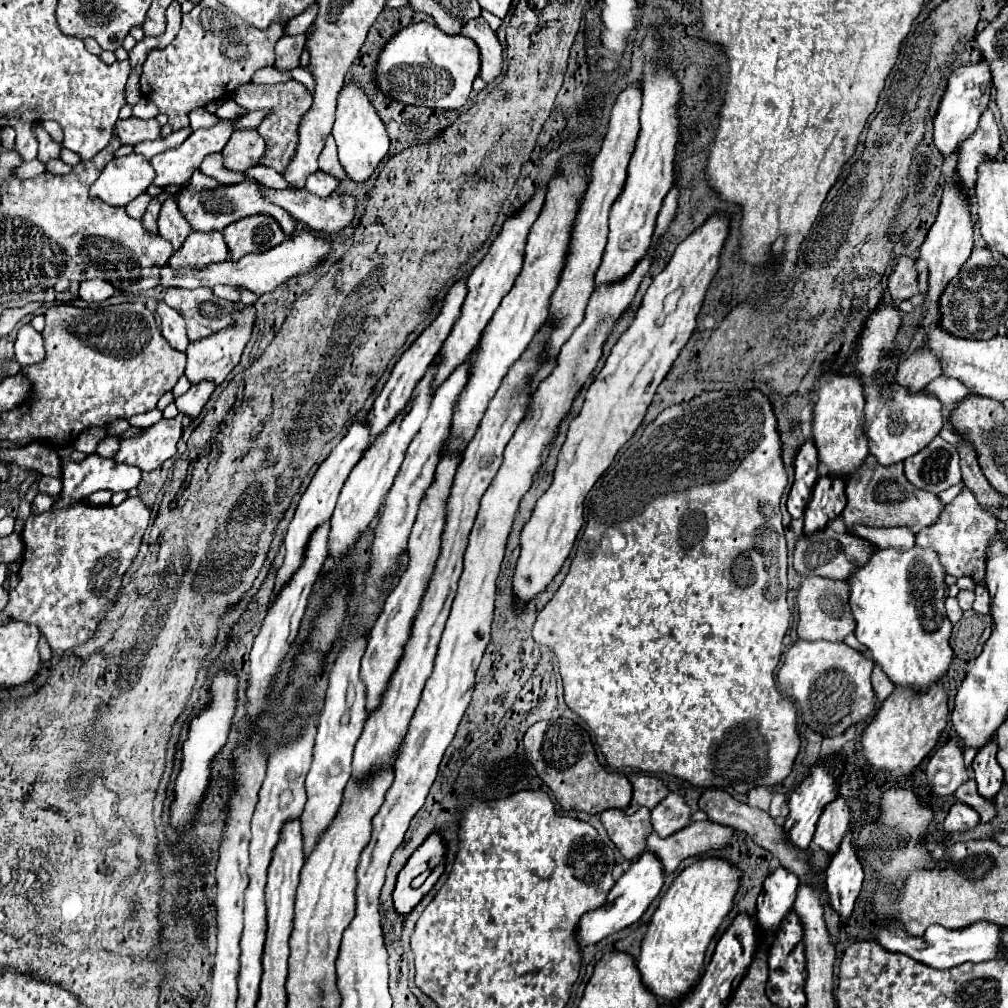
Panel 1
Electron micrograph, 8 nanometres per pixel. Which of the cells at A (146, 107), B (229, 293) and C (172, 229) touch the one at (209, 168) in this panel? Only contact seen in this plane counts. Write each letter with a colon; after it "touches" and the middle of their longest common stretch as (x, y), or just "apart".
A: apart
B: apart
C: apart

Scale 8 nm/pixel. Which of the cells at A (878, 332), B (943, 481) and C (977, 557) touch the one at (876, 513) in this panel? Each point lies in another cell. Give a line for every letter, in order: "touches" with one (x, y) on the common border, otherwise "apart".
A: touches (883, 464)
B: touches (913, 485)
C: touches (932, 523)

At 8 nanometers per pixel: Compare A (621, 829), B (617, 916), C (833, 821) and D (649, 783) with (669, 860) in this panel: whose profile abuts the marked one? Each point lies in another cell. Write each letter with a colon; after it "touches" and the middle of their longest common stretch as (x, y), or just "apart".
A: touches (647, 840)
B: touches (659, 860)
C: apart
D: apart

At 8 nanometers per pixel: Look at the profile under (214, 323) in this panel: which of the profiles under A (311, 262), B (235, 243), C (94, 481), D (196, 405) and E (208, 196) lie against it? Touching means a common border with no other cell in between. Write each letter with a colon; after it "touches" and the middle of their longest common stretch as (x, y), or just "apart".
A: touches (191, 288)
B: apart
C: apart
D: apart
E: apart

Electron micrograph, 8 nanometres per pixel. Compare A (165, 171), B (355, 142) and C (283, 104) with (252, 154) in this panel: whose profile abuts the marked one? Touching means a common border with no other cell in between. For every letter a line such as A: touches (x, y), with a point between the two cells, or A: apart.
A: touches (227, 140)
B: apart
C: touches (264, 144)

